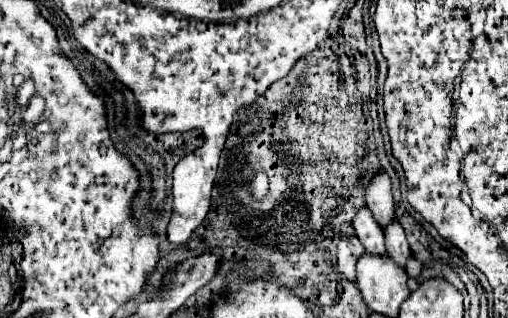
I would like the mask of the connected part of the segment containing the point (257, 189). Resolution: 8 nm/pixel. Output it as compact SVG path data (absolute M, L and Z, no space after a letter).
M257 171L253 175L253 179L249 181L249 191L253 199L263 199L265 193L269 191L269 181L267 181L267 173L265 171Z

